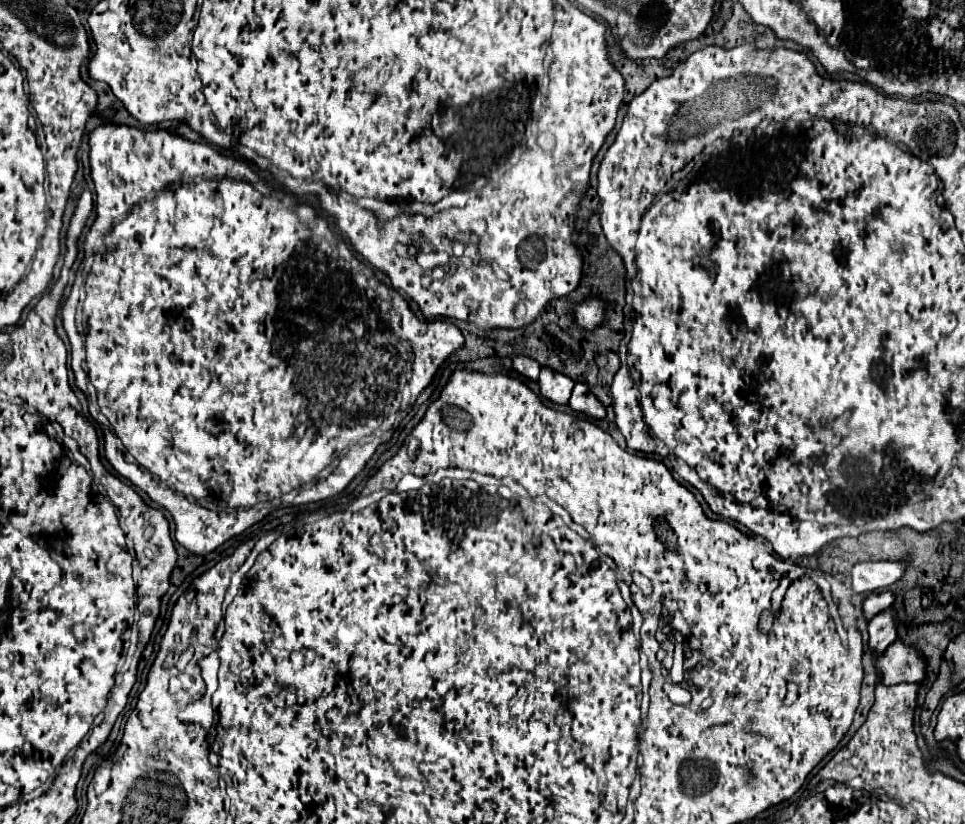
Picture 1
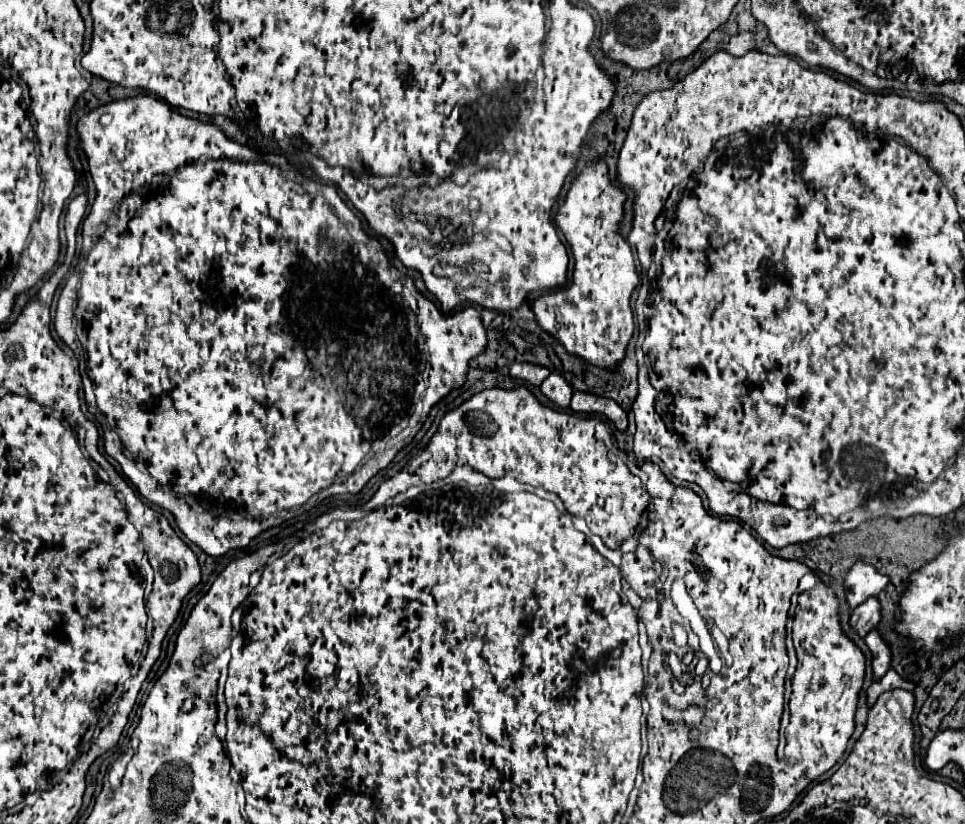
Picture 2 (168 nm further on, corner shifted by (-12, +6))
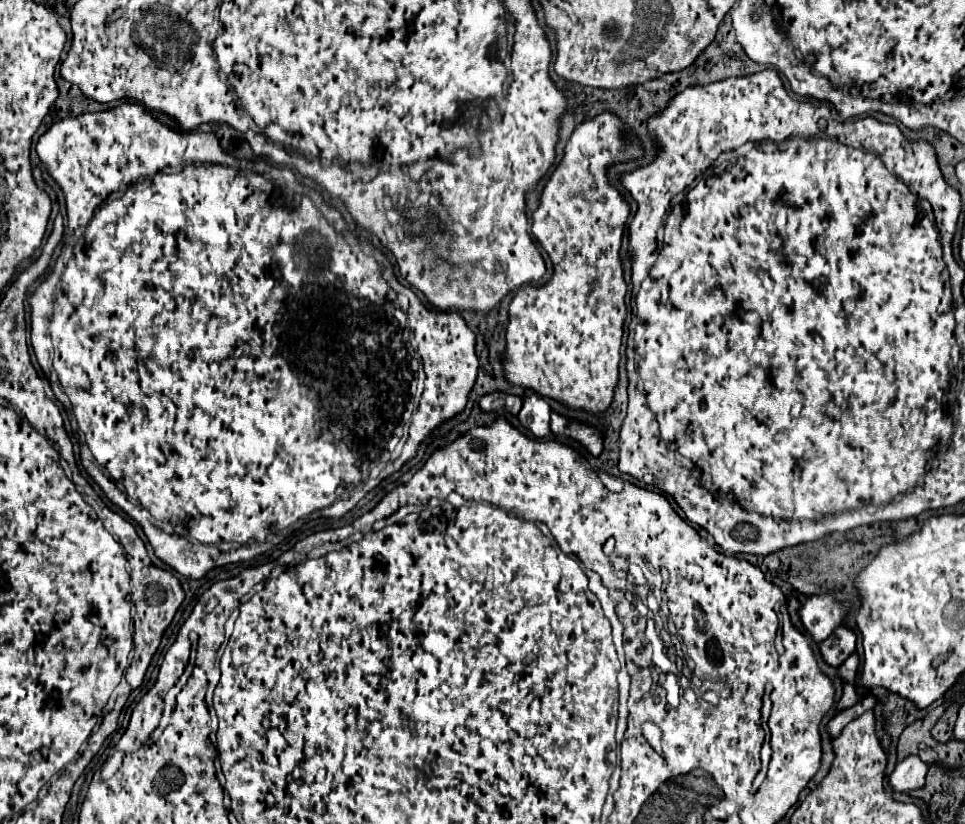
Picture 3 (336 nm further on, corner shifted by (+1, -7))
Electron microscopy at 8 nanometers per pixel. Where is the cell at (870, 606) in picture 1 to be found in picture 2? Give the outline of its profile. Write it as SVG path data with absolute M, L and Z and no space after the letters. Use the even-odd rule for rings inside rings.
M878 597L866 599L862 605L858 605L852 611L852 627L858 631L860 637L866 637L866 633L876 627L882 619L882 605Z

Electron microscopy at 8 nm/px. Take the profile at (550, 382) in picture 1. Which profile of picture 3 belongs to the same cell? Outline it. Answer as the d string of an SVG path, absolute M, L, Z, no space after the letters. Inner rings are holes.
M533 394L523 402L519 422L521 426L529 428L535 438L545 438L549 434L549 416L551 416L549 404L541 396Z

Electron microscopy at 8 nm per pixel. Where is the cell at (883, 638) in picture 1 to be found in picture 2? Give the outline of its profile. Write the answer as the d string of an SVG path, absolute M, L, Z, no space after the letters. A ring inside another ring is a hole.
M872 629L868 635L866 635L866 645L868 649L872 651L872 667L874 667L874 679L880 679L890 663L892 663L892 649L890 645L882 639L882 635L878 633L878 629Z

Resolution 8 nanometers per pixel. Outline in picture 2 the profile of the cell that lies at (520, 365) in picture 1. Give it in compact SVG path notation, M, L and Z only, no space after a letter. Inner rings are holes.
M512 363L510 373L518 373L516 377L520 377L532 385L540 385L550 375L550 371L546 367L534 365L534 363Z

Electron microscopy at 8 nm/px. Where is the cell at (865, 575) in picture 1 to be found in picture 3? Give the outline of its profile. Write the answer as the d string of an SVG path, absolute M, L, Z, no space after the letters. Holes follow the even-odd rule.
M831 594L811 596L799 610L799 618L807 636L813 642L823 642L845 618L847 608L839 604Z

